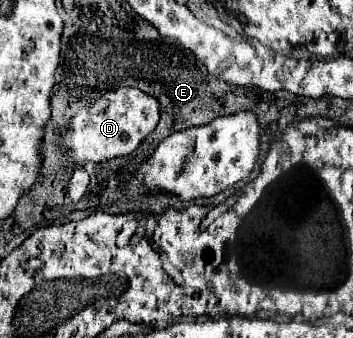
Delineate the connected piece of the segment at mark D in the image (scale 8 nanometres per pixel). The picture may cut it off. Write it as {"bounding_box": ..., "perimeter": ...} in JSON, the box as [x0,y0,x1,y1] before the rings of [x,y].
{"bounding_box":[61,88,159,166],"perimeter":[[[117,88],[113,92],[107,92],[99,100],[95,100],[91,106],[81,108],[79,114],[71,118],[71,126],[61,140],[61,144],[67,148],[67,164],[65,166],[71,166],[71,164],[81,166],[83,162],[105,162],[111,158],[129,156],[147,138],[147,134],[151,134],[155,130],[157,122],[159,122],[159,104],[155,98],[143,94],[137,88]]]}

